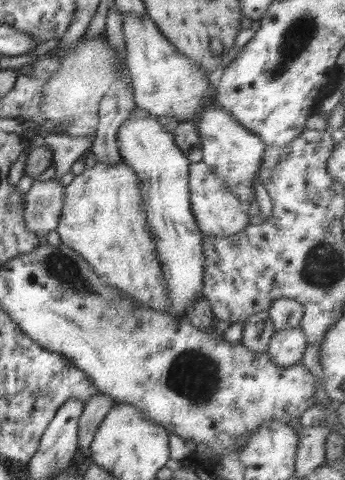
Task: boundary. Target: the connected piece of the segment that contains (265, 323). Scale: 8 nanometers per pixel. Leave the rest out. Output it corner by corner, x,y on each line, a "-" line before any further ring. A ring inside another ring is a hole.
263,311
249,316
243,322
241,344
253,352
265,353
269,346
271,336
276,333
273,321
268,311

